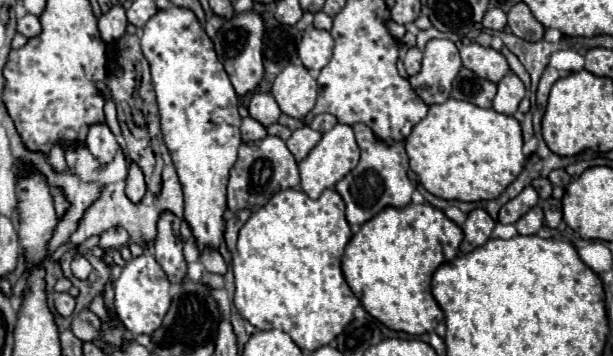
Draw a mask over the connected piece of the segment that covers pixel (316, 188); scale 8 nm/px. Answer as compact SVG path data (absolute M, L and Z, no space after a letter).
M336 124L330 132L322 136L322 140L312 148L312 152L298 164L302 190L312 198L320 198L326 188L334 188L340 178L344 178L360 160L360 148L354 140L354 132L346 124Z

